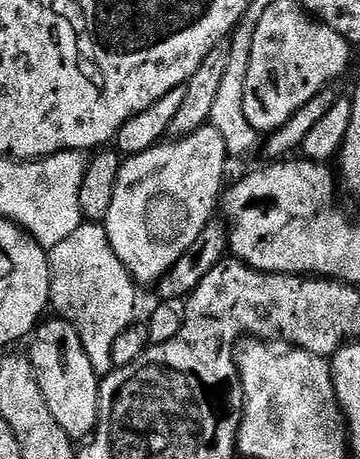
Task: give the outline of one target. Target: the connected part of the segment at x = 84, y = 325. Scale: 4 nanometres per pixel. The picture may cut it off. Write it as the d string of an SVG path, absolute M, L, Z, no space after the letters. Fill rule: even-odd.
M84 222L64 242L49 249L50 308L61 319L70 321L84 342L84 354L92 362L99 378L114 371L114 343L130 324L135 323L134 307L138 304L136 281L116 258L112 242L108 242L105 223Z

